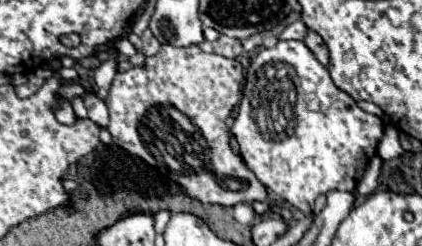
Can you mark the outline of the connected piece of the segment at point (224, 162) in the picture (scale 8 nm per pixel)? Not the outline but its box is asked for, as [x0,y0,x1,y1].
[107,45,265,207]

